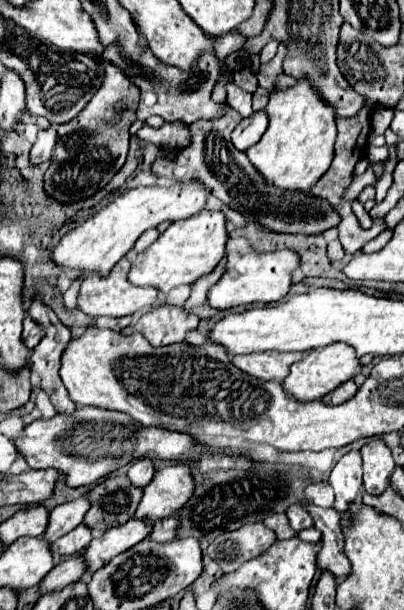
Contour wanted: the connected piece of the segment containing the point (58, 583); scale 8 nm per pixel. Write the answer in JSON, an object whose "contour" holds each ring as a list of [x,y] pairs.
{"contour":[[[67,558],[63,562],[59,562],[39,584],[41,594],[49,594],[49,592],[57,592],[63,590],[67,584],[77,582],[85,572],[85,562],[83,558]]]}

